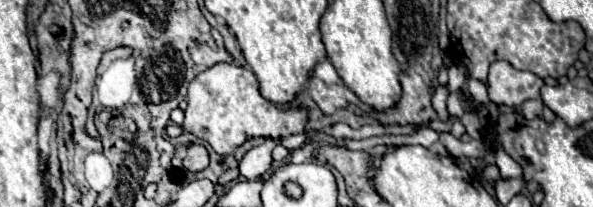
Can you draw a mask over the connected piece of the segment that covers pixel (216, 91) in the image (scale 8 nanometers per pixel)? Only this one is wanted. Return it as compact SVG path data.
M216 63L216 67L196 75L188 85L186 101L188 107L184 123L170 127L168 135L176 137L182 133L192 133L198 139L210 143L212 149L222 157L232 155L238 145L252 137L282 139L288 135L304 133L308 123L308 111L304 107L278 107L266 101L258 91L256 75L230 63Z

